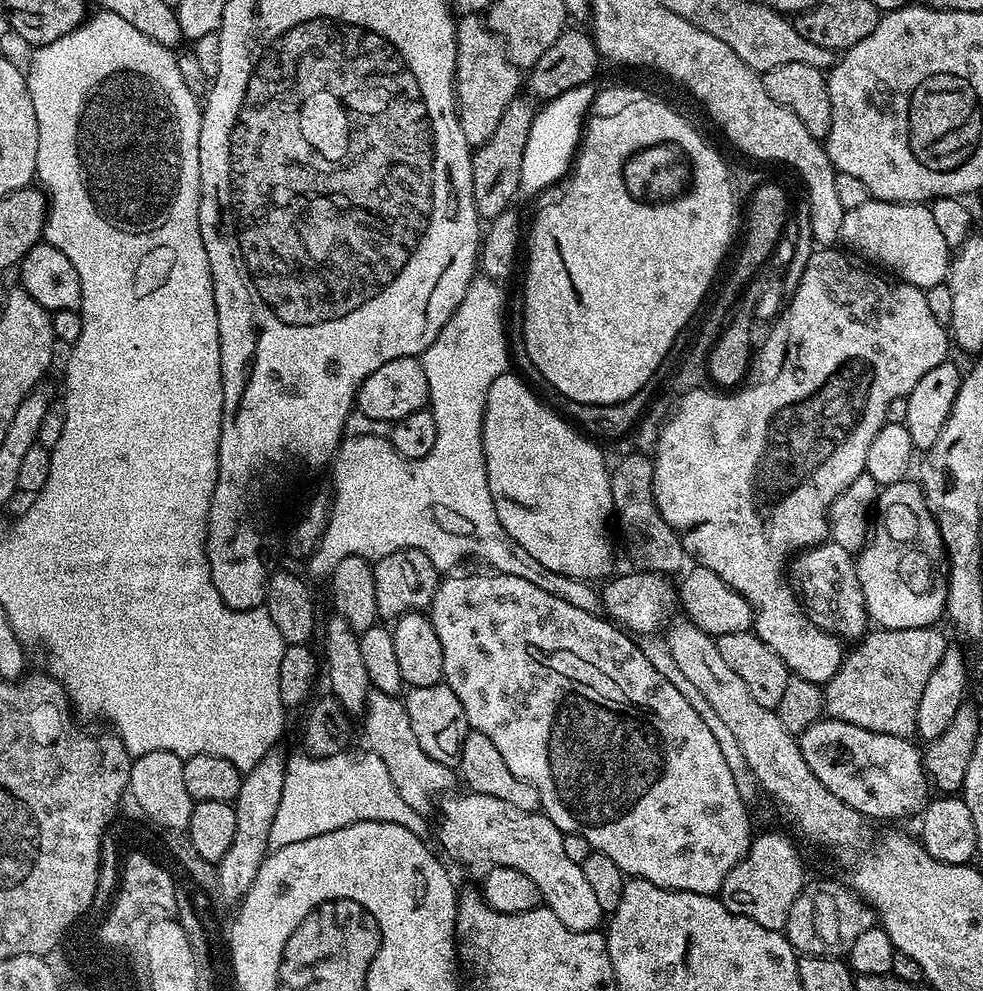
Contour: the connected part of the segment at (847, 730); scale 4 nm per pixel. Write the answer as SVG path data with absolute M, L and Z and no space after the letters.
M821 718L798 736L802 758L814 770L814 778L846 806L858 810L869 821L892 820L895 816L923 813L930 794L924 774L924 757L911 739L885 732L862 730L850 722Z

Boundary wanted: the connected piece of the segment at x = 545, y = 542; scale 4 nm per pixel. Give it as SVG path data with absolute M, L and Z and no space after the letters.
M512 375L494 378L490 394L486 394L482 422L486 474L490 494L494 498L494 510L498 510L498 522L502 522L506 534L510 534L510 538L514 538L514 542L518 542L526 554L542 562L546 570L554 570L554 574L566 574L566 578L603 581L614 572L612 536L608 533L608 520L610 524L614 516L610 464L604 461L599 443L573 427L563 415L560 417L546 405L540 404L539 398L518 377Z

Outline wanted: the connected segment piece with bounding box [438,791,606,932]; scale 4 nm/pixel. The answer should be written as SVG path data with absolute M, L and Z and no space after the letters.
M477 792L451 795L439 801L438 812L440 808L440 844L454 859L464 864L489 860L487 863L497 868L522 870L522 874L538 886L543 907L549 908L558 922L570 930L594 932L605 923L606 913L598 906L598 897L586 883L586 874L582 874L580 865L566 855L562 847L564 833L548 816L518 810L510 806L510 802Z

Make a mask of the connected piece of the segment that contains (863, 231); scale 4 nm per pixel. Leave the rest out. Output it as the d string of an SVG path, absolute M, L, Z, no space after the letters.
M870 198L862 202L862 206L845 211L840 238L854 251L889 268L884 270L906 284L927 290L945 283L950 263L950 246L934 222L931 207L924 204L895 204Z

